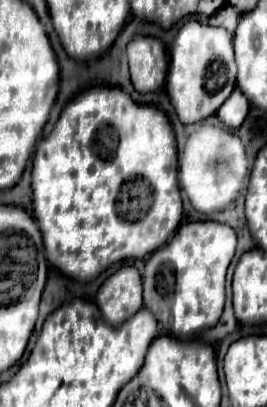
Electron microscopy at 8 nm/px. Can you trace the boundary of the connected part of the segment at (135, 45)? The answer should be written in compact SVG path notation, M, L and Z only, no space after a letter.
M137 36L127 46L131 82L137 92L157 92L165 86L169 60L163 44L157 38Z

